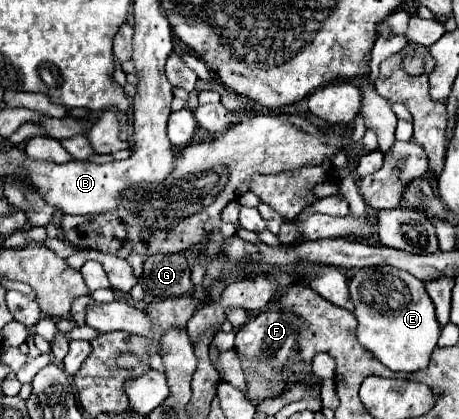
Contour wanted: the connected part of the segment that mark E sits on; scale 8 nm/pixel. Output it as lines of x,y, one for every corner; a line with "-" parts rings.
389,265
365,267
351,279
349,291
359,321
357,339
365,349
369,349
391,371
411,373
429,365
441,325
435,317
433,301
419,279

